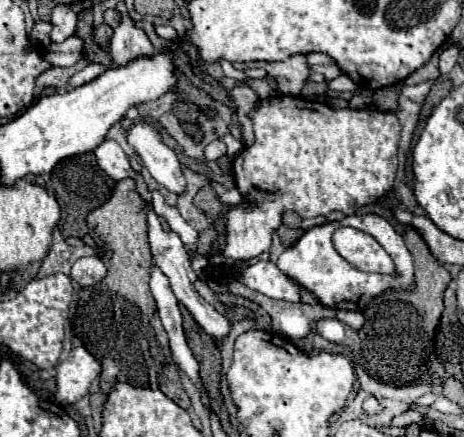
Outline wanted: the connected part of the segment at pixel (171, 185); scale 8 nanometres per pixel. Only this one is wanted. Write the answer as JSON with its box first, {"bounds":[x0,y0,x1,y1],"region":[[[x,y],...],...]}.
{"bounds":[128,121,186,195],"region":[[[136,121],[128,131],[128,143],[140,155],[158,185],[176,195],[186,193],[186,177],[182,173],[180,159],[168,145],[162,143],[158,129],[152,123]]]}

